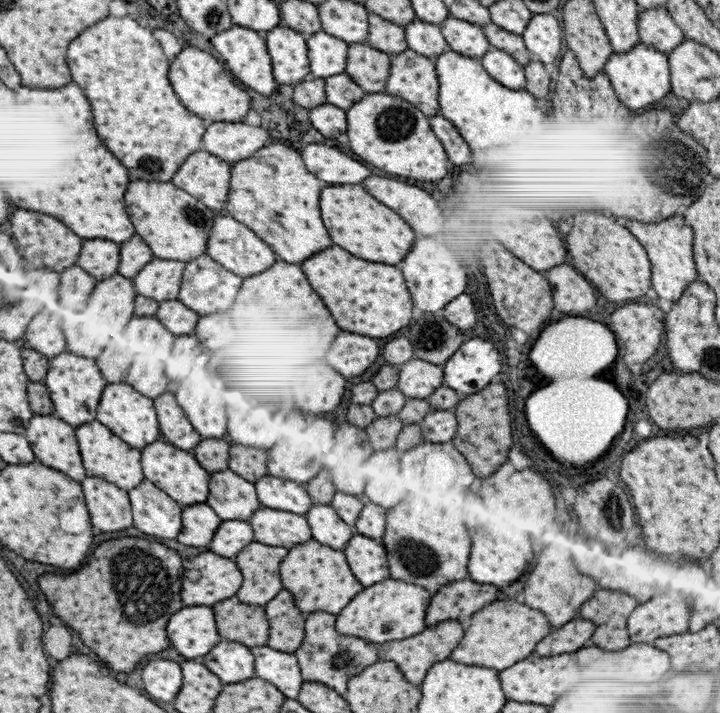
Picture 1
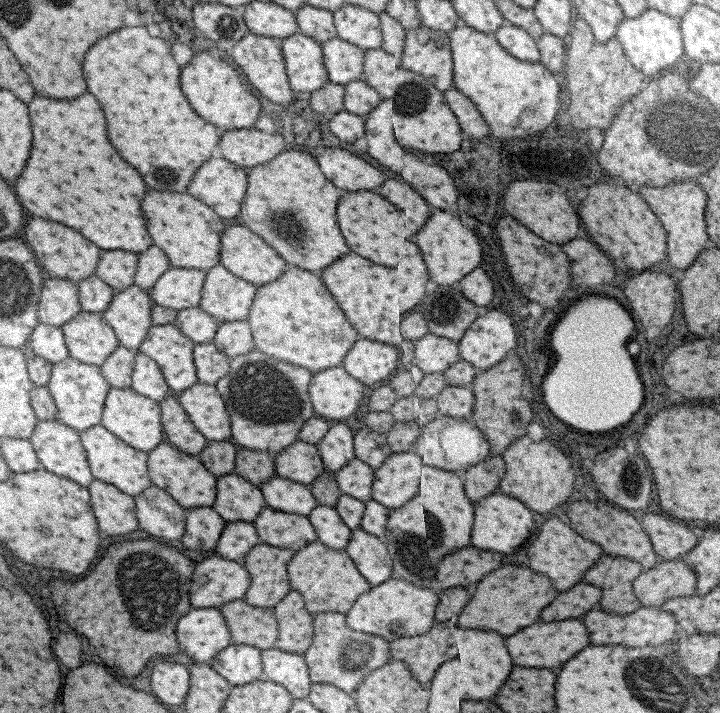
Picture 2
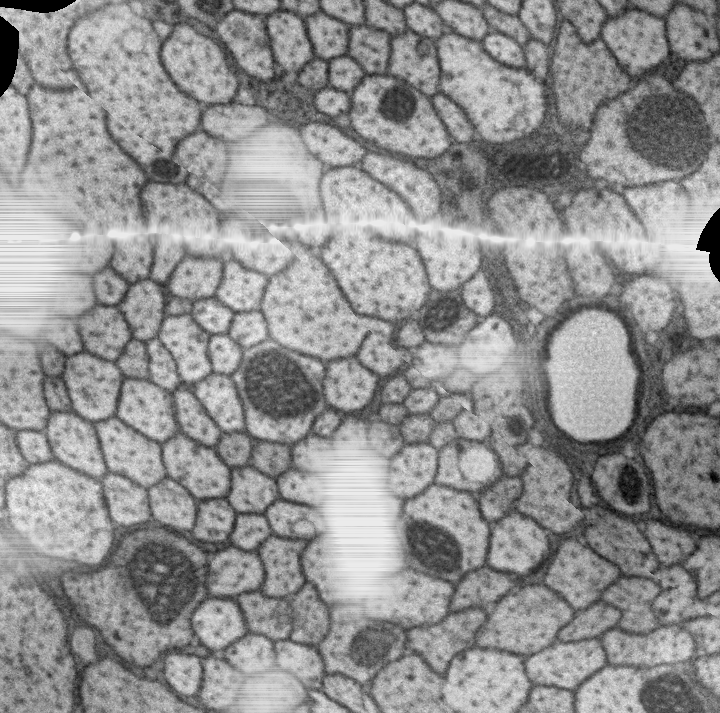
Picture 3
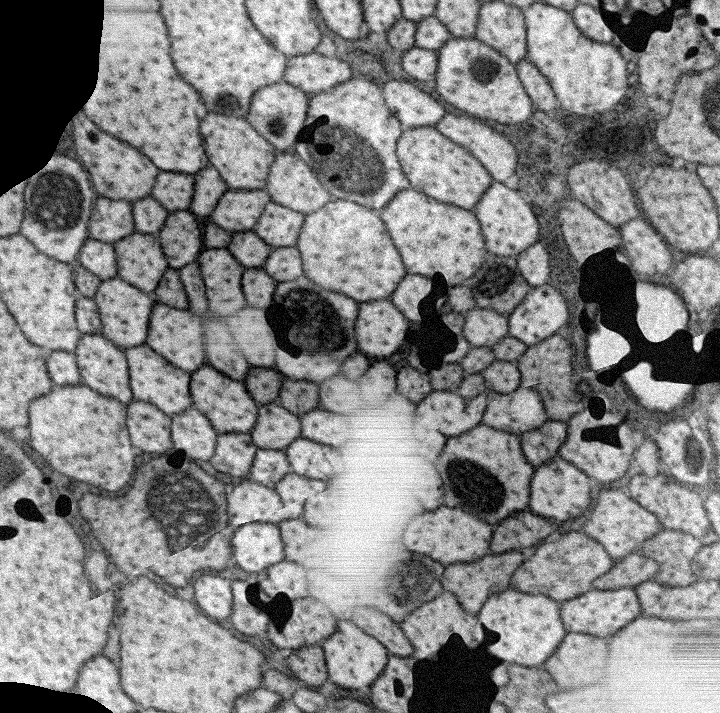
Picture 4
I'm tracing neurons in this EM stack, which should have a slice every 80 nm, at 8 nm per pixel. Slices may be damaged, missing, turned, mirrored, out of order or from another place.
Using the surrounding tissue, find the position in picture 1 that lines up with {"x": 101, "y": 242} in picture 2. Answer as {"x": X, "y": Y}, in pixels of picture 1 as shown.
{"x": 84, "y": 231}

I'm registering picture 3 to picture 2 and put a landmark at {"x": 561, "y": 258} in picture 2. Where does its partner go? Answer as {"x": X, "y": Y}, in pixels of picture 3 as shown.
{"x": 560, "y": 265}

